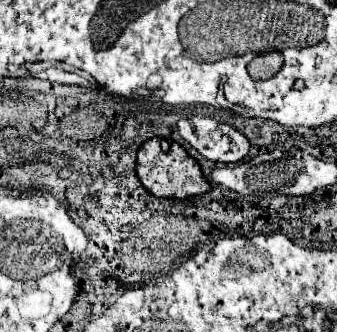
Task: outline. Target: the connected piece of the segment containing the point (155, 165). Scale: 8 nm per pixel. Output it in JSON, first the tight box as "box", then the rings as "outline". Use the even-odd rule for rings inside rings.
{"box":[136,138,210,200],"outline":[[[150,138],[140,146],[138,158],[136,158],[136,174],[142,182],[142,186],[158,198],[184,200],[184,198],[192,198],[198,194],[206,194],[210,190],[210,182],[202,176],[200,164],[188,152],[186,152],[186,160],[176,156],[176,152],[172,152],[172,150],[168,154],[162,154],[160,138]]]}

